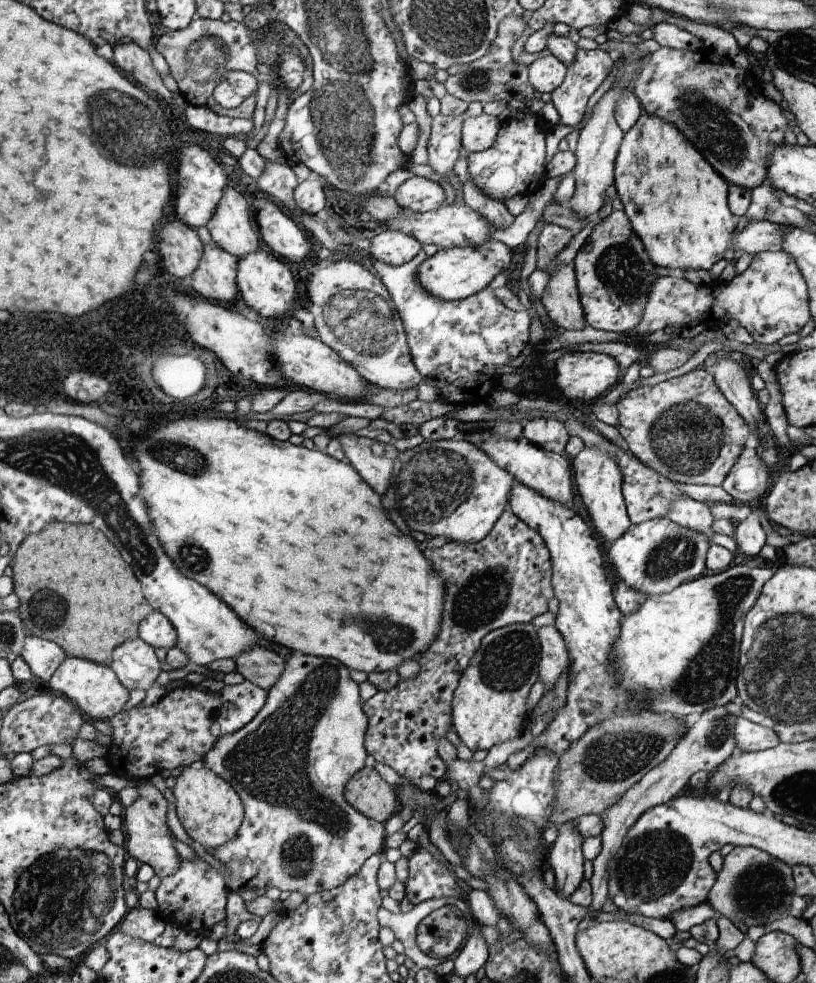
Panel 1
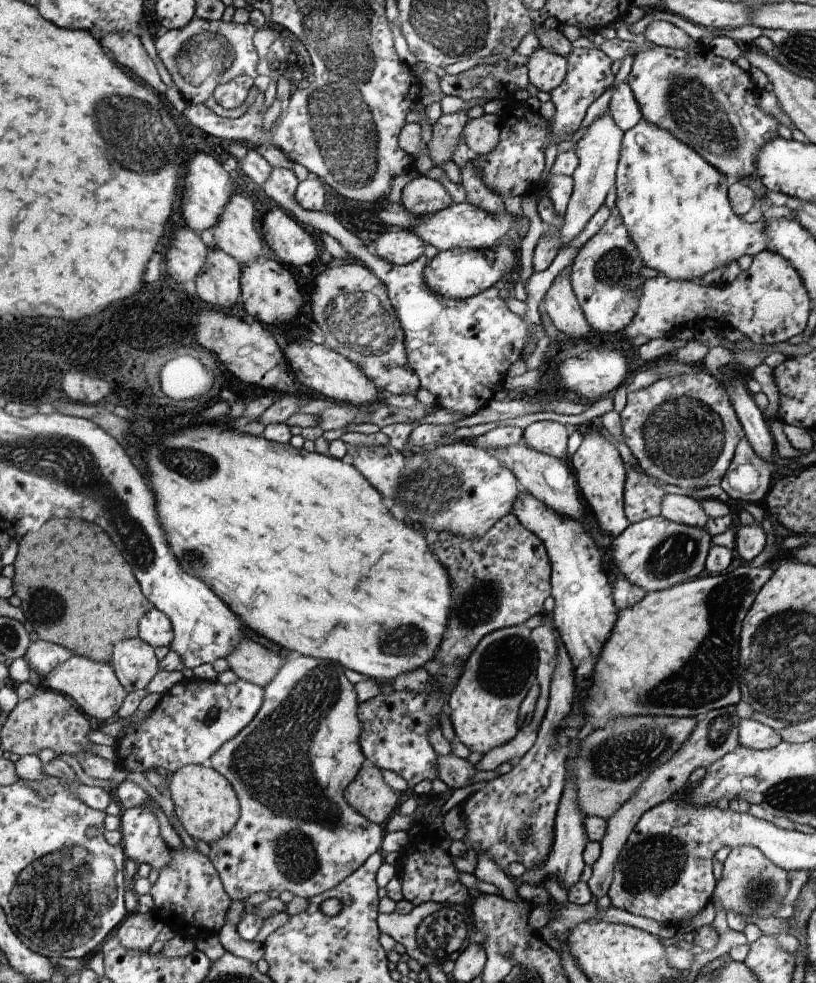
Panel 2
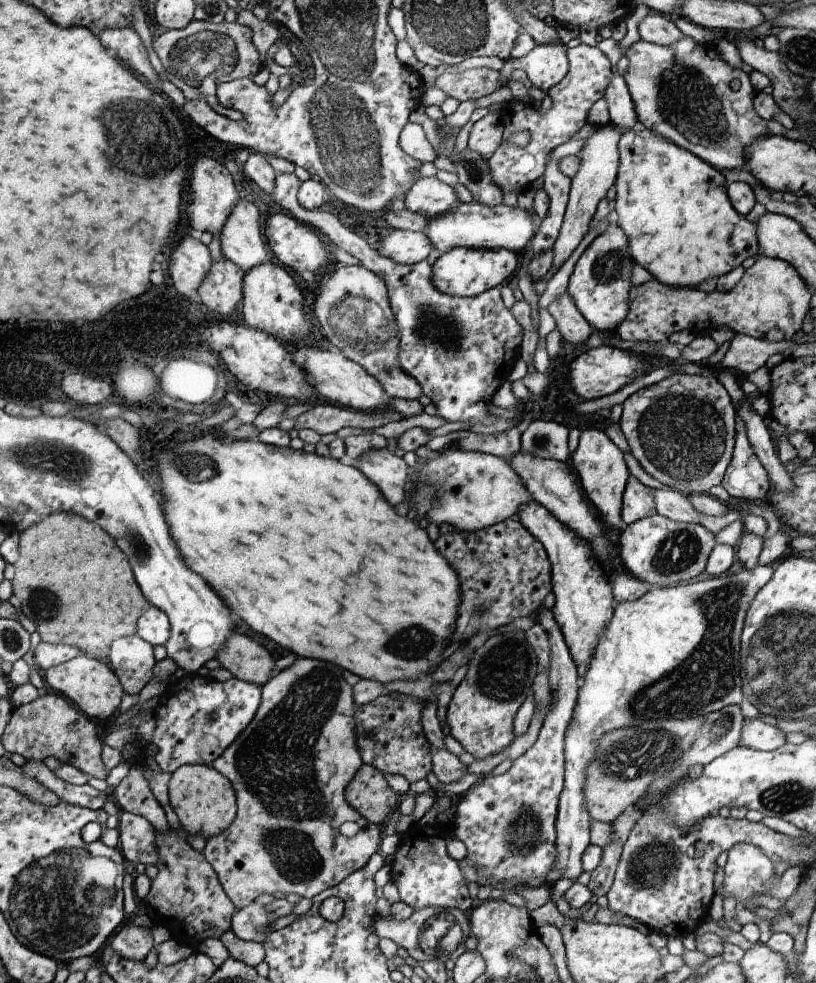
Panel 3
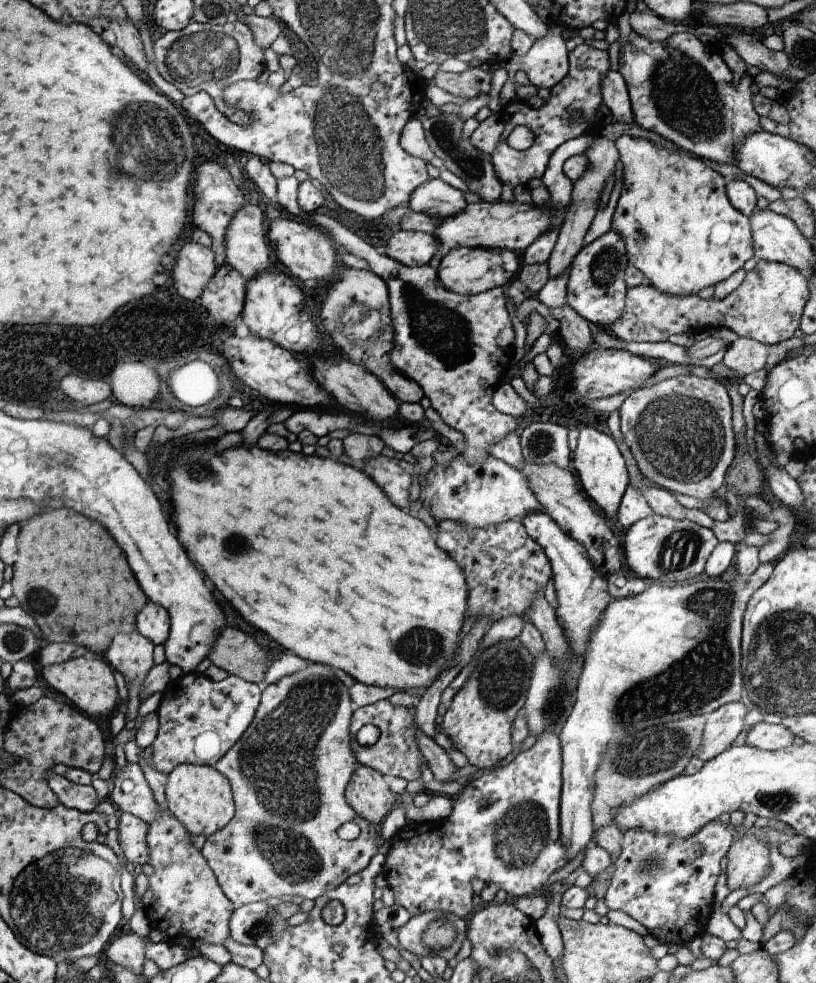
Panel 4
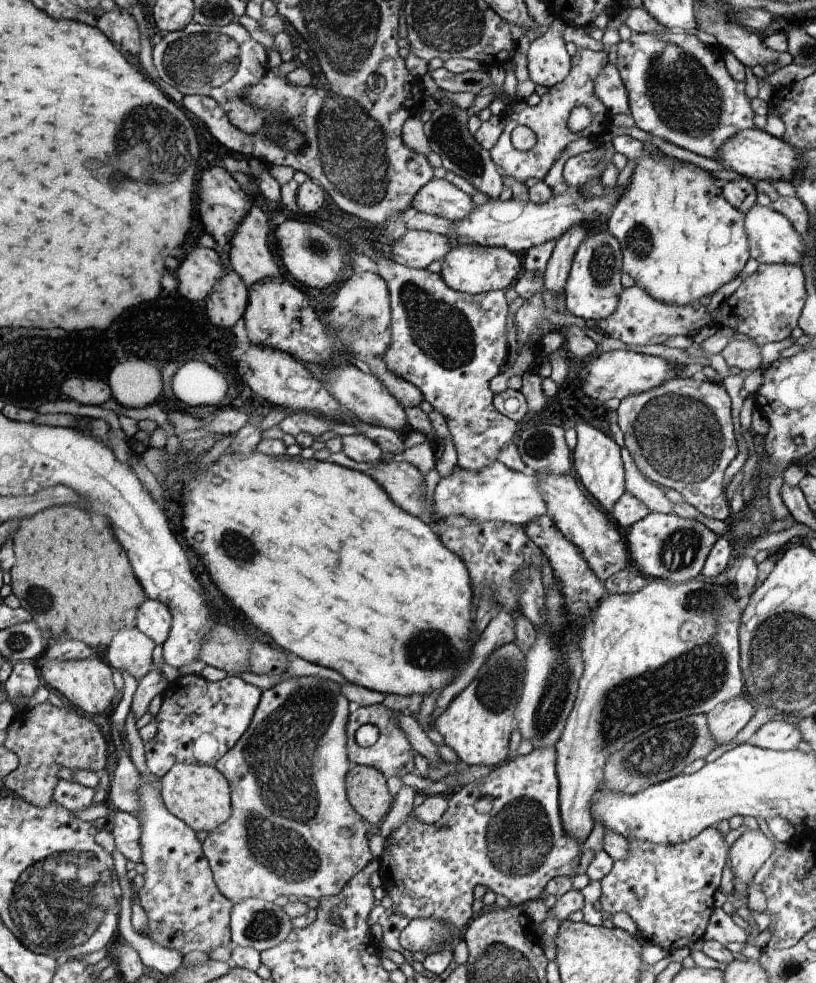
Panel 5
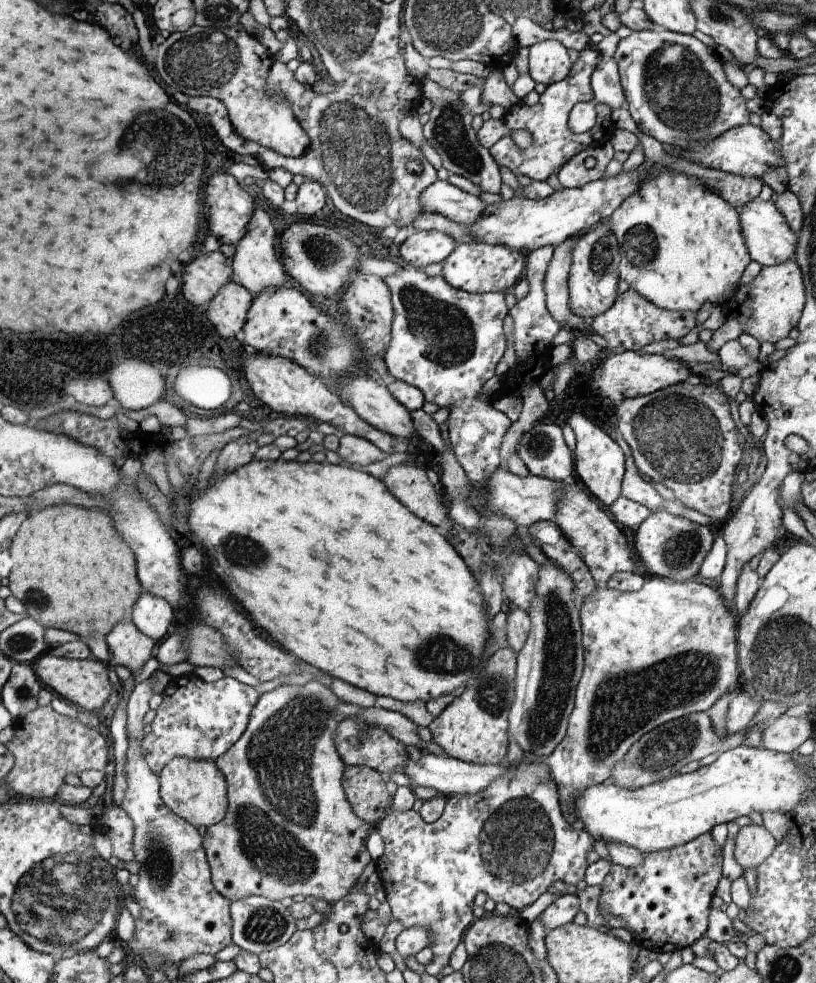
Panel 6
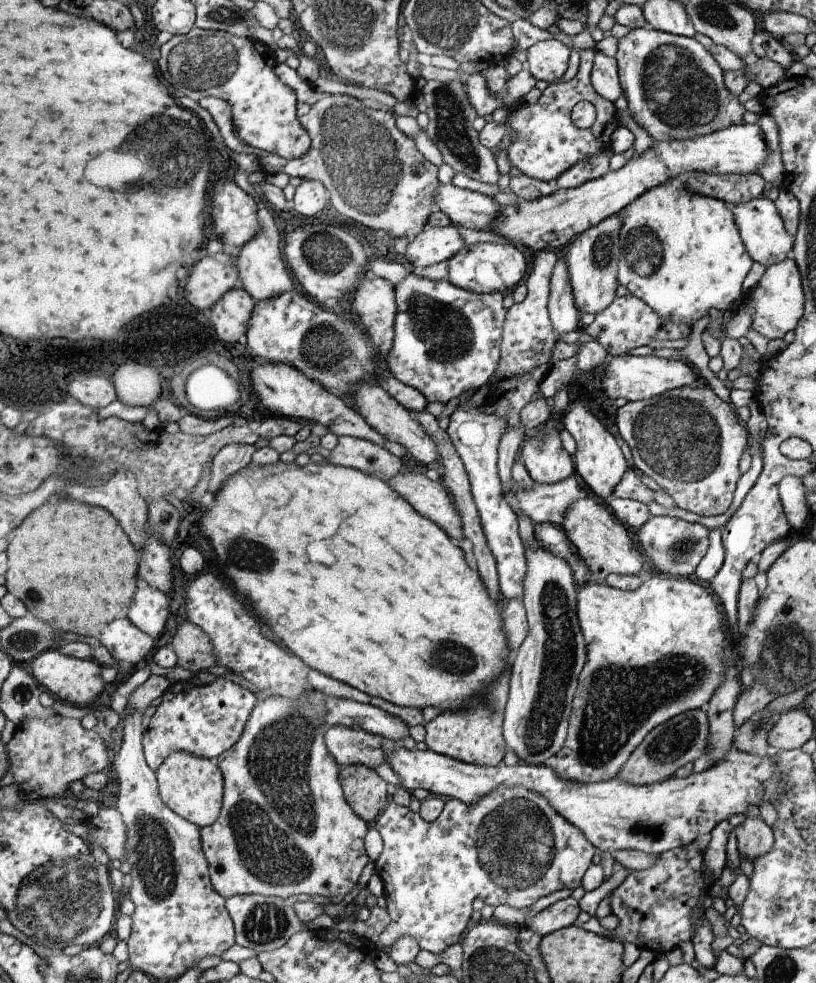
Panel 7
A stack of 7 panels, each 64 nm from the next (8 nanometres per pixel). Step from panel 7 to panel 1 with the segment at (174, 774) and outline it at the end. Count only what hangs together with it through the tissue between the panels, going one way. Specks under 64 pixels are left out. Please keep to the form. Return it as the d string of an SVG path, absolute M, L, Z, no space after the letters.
M202 761L195 762L193 765L184 768L184 772L176 780L172 791L175 796L177 816L191 840L200 842L206 849L215 849L236 836L244 820L245 807L240 795L234 790L233 786L230 786L230 783L226 782L225 779L218 776L214 771L206 768Z

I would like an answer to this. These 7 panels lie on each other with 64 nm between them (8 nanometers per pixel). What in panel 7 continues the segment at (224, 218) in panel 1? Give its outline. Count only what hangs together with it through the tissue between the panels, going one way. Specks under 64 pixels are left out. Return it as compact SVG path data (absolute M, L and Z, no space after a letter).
M263 204L258 206L258 226L258 232L253 235L251 241L242 246L236 262L237 270L240 271L240 287L249 291L253 298L260 302L294 289L294 282L282 260L280 236L274 226L272 213Z

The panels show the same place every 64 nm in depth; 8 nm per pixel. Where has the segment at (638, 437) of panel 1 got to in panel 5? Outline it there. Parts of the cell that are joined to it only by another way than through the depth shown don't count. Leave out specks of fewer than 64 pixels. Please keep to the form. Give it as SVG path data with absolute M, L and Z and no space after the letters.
M674 377L645 393L623 398L616 414L625 447L641 473L659 487L680 492L684 502L695 506L704 517L724 522L729 521L732 512L728 508L729 498L724 494L724 472L738 454L730 410L730 396L720 384L708 379L695 381L692 377Z

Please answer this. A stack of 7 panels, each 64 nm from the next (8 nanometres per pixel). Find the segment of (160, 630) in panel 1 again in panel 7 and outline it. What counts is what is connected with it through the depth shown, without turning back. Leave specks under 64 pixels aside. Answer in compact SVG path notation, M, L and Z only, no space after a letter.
M140 586L134 594L134 610L130 610L129 619L140 630L156 638L162 634L170 614L171 598L151 586Z

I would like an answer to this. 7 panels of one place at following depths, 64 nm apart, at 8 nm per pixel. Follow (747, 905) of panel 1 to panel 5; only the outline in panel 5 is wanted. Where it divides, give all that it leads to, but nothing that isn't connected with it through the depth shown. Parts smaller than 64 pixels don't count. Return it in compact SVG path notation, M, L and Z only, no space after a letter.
M747 829L730 847L731 872L734 881L749 884L775 847L759 829Z

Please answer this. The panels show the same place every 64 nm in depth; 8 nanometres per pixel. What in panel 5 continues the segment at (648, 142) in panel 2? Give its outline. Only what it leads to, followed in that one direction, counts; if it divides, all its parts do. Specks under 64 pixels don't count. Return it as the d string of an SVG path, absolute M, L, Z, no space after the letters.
M630 135L618 136L612 143L614 152L624 154L628 161L632 160L634 168L606 228L618 236L623 250L622 270L636 280L636 286L662 302L684 306L706 294L712 296L723 284L736 278L752 256L745 214L728 201L722 184L713 173L694 163L653 153L644 142Z

